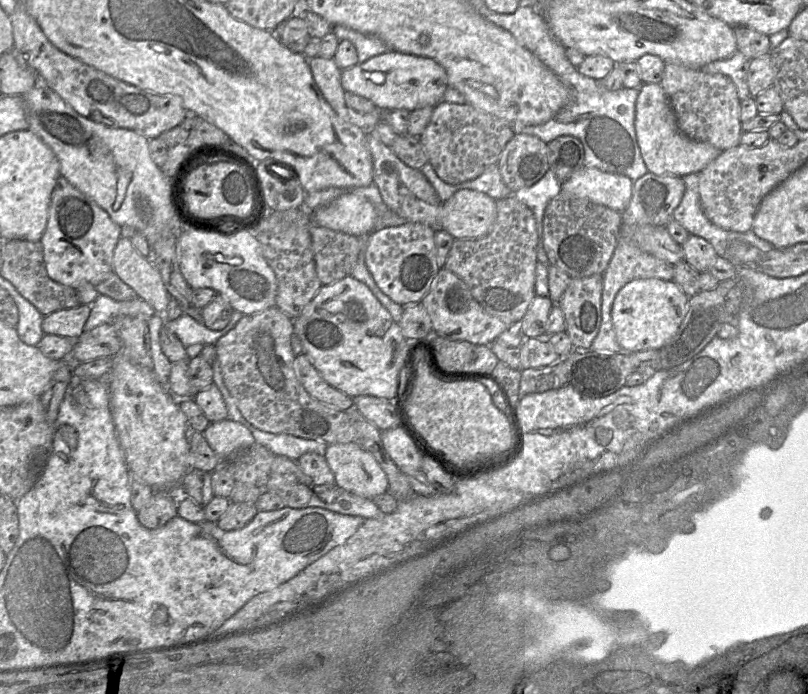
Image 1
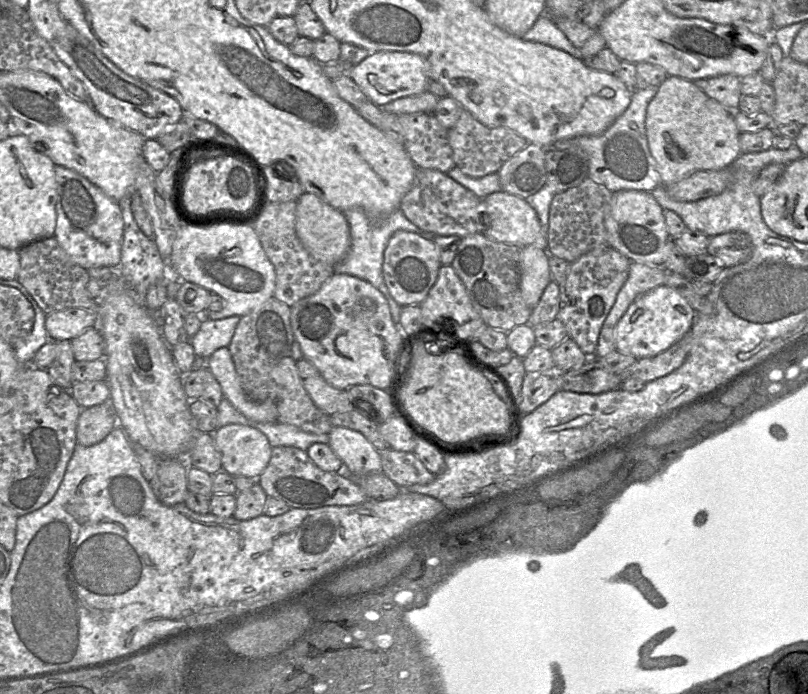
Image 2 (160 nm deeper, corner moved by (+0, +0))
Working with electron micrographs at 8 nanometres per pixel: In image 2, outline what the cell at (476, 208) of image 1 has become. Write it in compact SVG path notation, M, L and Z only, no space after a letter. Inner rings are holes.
M499 191L483 198L483 204L484 213L487 213L490 218L490 225L484 233L489 239L521 248L534 245L543 250L547 249L547 234L539 222L536 211L526 199Z

